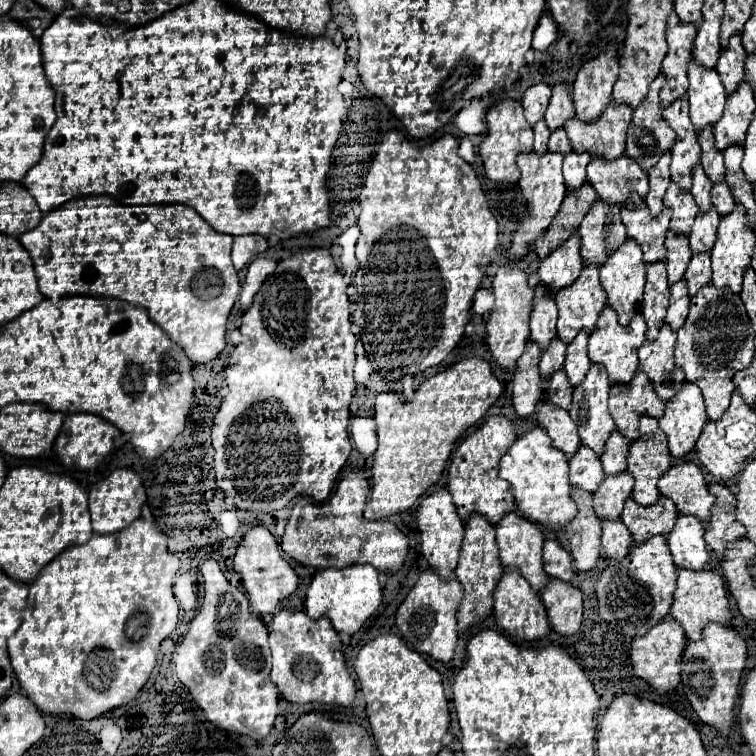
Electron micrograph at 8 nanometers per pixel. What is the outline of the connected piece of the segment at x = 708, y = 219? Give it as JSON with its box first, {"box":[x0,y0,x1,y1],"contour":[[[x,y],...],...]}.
{"box":[688,208,720,254],"contour":[[[710,208],[710,212],[696,216],[696,222],[694,222],[690,238],[688,238],[690,240],[690,250],[694,254],[710,252],[710,248],[716,244],[718,222],[720,222],[720,216],[718,216],[716,208]]]}

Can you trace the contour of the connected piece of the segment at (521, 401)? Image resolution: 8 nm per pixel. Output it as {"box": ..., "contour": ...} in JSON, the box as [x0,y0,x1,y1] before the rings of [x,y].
{"box":[512,342,542,418],"contour":[[[528,342],[522,358],[518,360],[518,372],[512,378],[512,404],[520,418],[528,418],[534,414],[536,404],[542,398],[542,376],[538,372],[540,352],[534,342]]]}

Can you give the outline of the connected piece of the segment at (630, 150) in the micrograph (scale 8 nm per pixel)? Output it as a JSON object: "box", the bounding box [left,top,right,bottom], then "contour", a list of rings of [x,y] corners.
{"box":[626,74,676,170],"contour":[[[660,74],[652,84],[646,100],[634,110],[634,118],[628,126],[626,154],[636,160],[642,170],[650,170],[660,160],[660,154],[672,150],[676,142],[674,130],[666,124],[660,110],[658,92],[664,86],[664,74]]]}

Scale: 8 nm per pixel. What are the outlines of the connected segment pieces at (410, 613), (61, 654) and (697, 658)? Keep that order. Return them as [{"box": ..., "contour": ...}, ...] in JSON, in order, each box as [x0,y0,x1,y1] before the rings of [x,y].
[{"box":[396,568,462,662],"contour":[[[432,568],[424,570],[416,586],[410,590],[410,594],[396,612],[396,626],[406,644],[418,654],[428,654],[438,662],[450,662],[458,642],[456,612],[460,608],[460,596],[462,596],[460,582],[456,580],[442,582]]]},{"box":[8,518,180,720],"contour":[[[138,518],[118,534],[96,534],[84,546],[66,548],[40,572],[30,584],[24,620],[8,640],[8,654],[20,688],[40,712],[94,720],[138,696],[156,666],[160,642],[176,630],[180,620],[172,594],[178,568],[180,560],[168,552],[166,536],[158,532],[154,522]]]},{"box":[682,622,746,736],"contour":[[[710,622],[700,642],[688,642],[682,656],[682,690],[704,724],[714,726],[728,736],[736,724],[736,700],[740,696],[740,680],[746,666],[746,644],[734,628]]]}]

